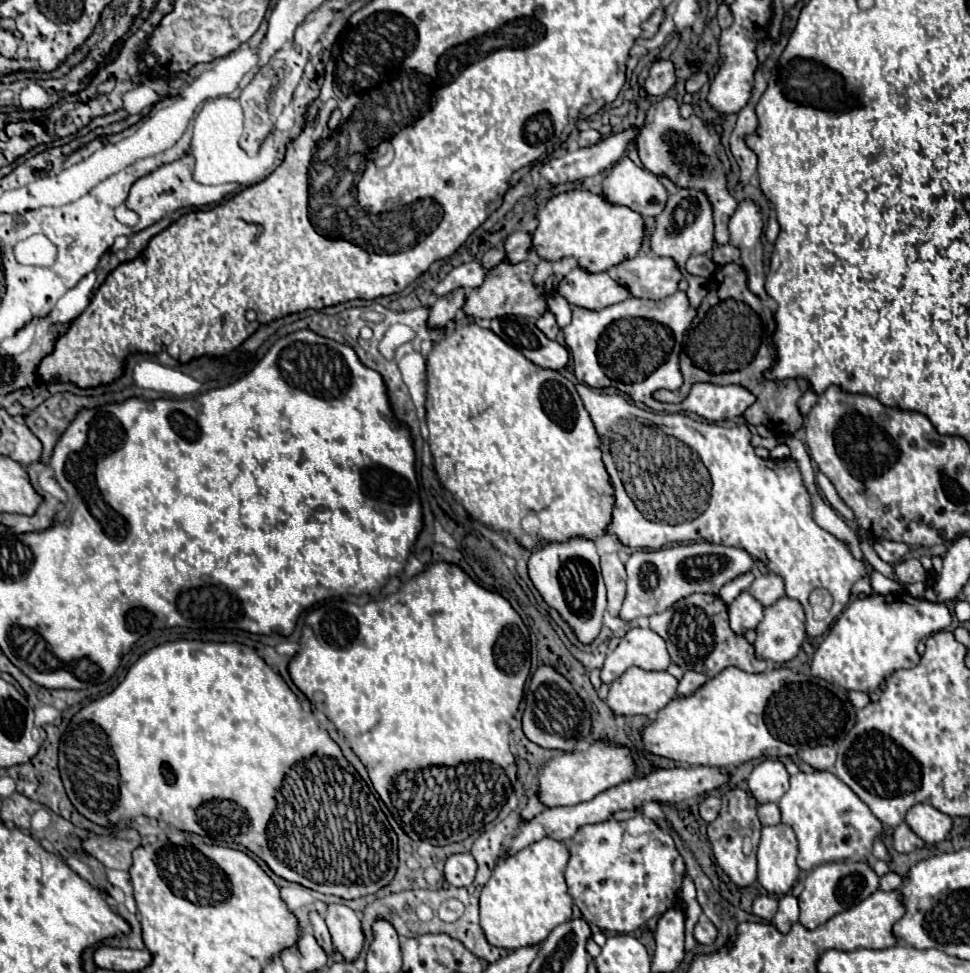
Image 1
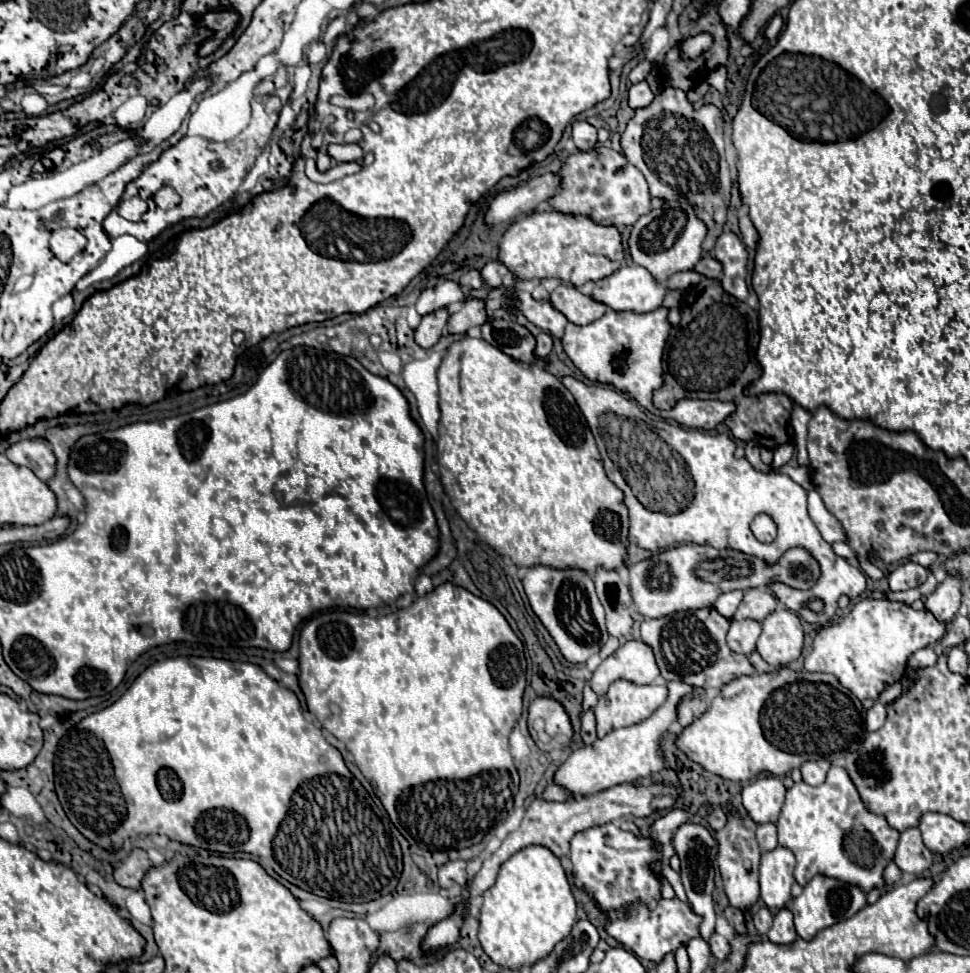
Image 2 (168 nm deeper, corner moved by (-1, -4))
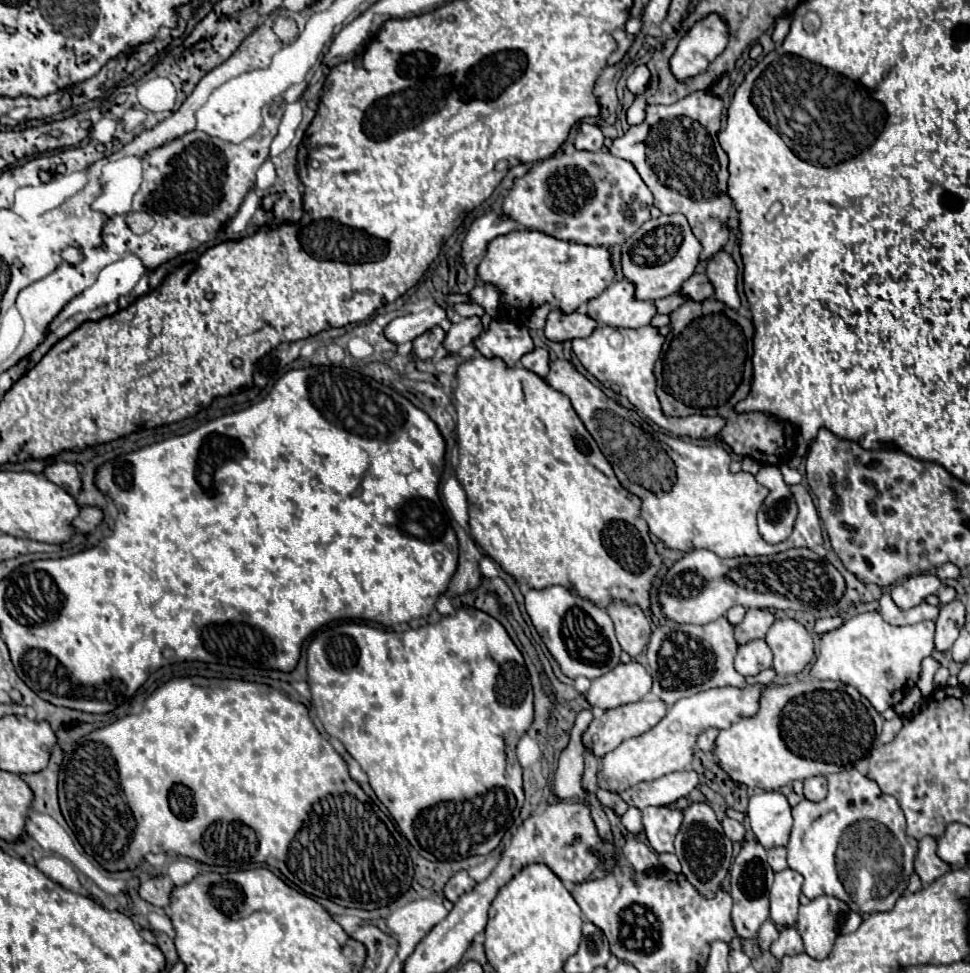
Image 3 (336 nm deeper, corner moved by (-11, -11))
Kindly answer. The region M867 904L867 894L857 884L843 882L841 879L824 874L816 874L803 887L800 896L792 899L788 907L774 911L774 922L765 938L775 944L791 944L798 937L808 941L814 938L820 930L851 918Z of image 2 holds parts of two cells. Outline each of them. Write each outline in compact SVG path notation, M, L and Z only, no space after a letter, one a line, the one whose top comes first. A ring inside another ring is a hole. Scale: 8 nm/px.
M816 874L803 887L800 896L792 899L789 907L794 914L794 926L798 937L808 941L814 938L820 930L824 930L846 918L851 918L867 904L867 894L857 884L843 882L841 879L824 874Z
M789 906L774 911L774 922L765 938L775 944L791 944L798 938L794 914Z

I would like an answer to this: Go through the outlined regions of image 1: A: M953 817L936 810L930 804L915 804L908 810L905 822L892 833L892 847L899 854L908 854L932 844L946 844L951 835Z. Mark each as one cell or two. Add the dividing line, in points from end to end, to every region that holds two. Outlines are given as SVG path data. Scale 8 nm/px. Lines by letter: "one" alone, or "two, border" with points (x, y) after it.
A: two, border (904, 823), (915, 833), (926, 845)

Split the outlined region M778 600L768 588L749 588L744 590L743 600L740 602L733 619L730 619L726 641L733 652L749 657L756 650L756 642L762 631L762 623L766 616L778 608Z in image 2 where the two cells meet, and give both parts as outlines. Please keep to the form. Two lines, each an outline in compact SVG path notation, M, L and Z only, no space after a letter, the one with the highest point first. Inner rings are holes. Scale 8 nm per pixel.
M749 588L744 590L743 600L740 602L733 619L753 618L763 623L766 616L778 608L778 600L768 588Z
M753 618L730 619L726 641L733 652L749 657L756 650L756 642L762 631L762 623Z

